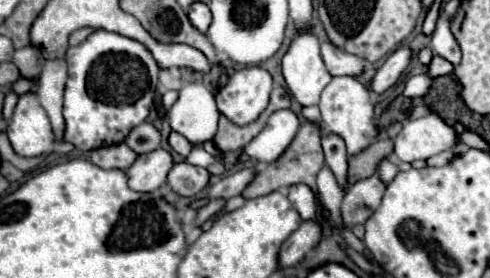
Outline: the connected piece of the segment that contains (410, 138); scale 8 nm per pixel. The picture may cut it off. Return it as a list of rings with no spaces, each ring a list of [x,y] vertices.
[[[428,114],[424,118],[408,120],[404,122],[400,134],[394,138],[394,156],[402,162],[414,162],[414,160],[428,160],[434,154],[440,154],[444,150],[450,150],[456,144],[454,130],[442,120],[436,118],[436,114]]]

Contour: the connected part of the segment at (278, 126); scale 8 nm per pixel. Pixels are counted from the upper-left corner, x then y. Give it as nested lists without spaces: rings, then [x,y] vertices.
[[[278,110],[268,118],[264,130],[244,148],[244,152],[256,162],[270,164],[288,148],[298,128],[300,120],[292,110]]]

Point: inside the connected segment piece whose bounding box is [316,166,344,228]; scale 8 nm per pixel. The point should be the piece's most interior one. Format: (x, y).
(330, 192)

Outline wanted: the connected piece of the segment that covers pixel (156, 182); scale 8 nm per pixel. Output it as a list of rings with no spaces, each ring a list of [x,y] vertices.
[[[158,148],[148,154],[140,154],[138,160],[126,170],[128,186],[136,192],[154,192],[158,190],[172,168],[170,152]]]

